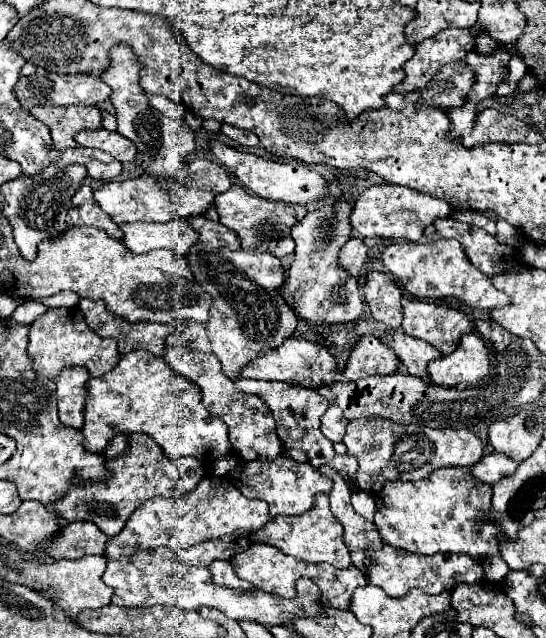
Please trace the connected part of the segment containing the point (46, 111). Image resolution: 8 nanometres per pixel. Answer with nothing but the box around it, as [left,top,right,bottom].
[29,106,103,150]

